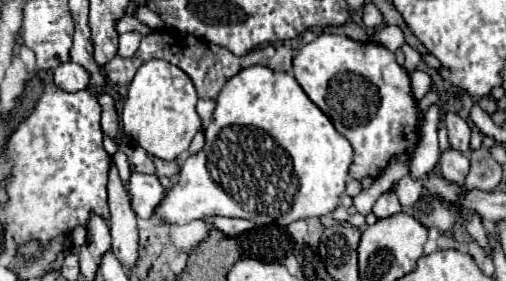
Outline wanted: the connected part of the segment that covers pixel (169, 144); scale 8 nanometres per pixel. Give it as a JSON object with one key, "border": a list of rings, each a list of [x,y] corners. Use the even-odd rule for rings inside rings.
{"border":[[[151,59],[137,69],[129,85],[129,93],[121,113],[125,135],[135,139],[135,143],[153,157],[165,161],[177,159],[183,151],[189,149],[193,135],[201,127],[195,103],[197,93],[191,79],[175,65],[161,59]]]}

